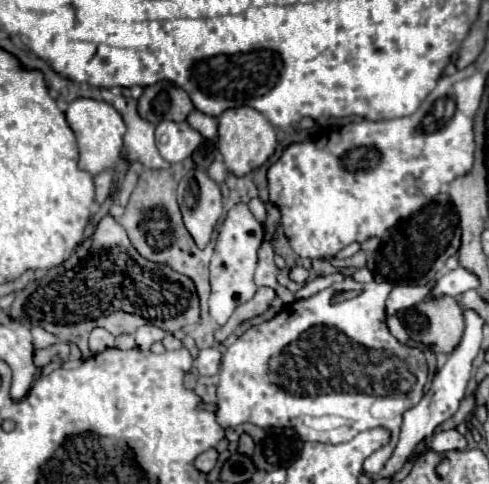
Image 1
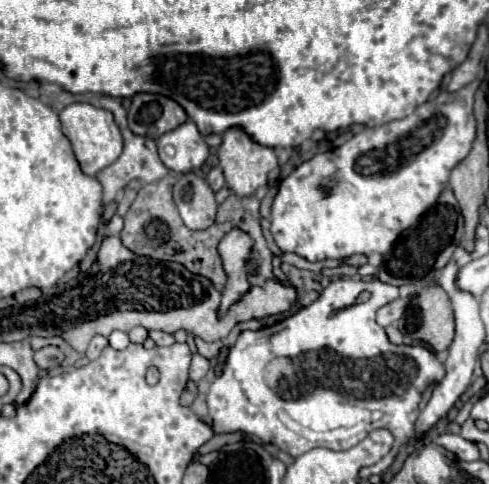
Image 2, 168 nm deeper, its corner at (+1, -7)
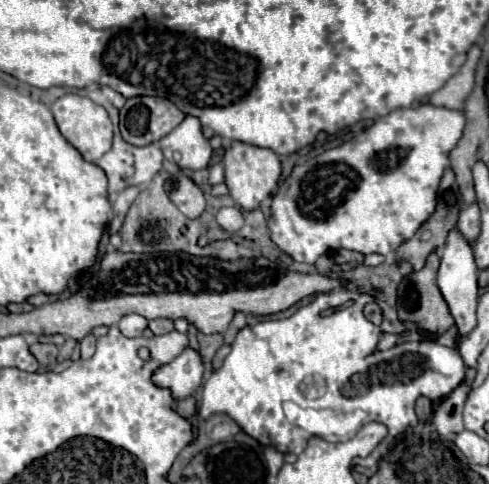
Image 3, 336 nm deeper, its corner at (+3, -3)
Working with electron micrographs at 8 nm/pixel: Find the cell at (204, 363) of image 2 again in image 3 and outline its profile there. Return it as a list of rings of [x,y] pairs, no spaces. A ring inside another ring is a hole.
[[[185,348],[175,360],[163,364],[151,374],[151,382],[157,388],[167,388],[173,400],[185,400],[195,394],[203,380],[203,360],[193,348]]]

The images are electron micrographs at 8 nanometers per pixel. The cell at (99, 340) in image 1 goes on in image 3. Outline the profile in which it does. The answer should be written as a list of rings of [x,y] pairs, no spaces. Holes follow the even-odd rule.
[[[89,334],[89,336],[85,336],[85,338],[81,340],[81,358],[83,358],[83,360],[87,360],[87,358],[93,356],[93,352],[95,352],[95,342],[97,342],[97,338],[95,338],[93,334]]]

